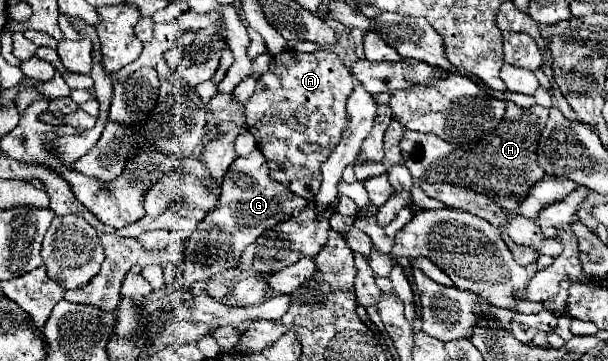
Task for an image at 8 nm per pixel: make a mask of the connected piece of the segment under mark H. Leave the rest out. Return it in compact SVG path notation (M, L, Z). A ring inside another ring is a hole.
M510 102L510 108L506 108L502 122L488 134L488 142L478 144L476 148L454 146L434 134L406 130L402 136L402 164L410 170L414 184L418 184L418 180L426 180L470 188L486 194L502 208L516 210L532 184L544 178L542 170L538 170L534 150L546 120L548 108L532 106L524 110Z

